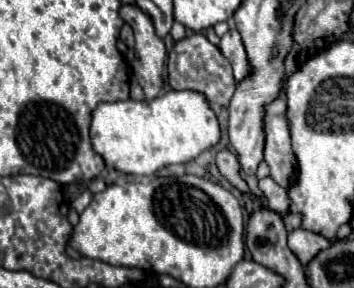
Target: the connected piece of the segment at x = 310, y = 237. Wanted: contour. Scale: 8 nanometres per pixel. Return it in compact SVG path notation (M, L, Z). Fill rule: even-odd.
M296 228L288 234L288 246L302 264L308 264L308 260L312 260L312 256L316 256L320 248L328 248L328 244L330 242L324 236L304 228Z

